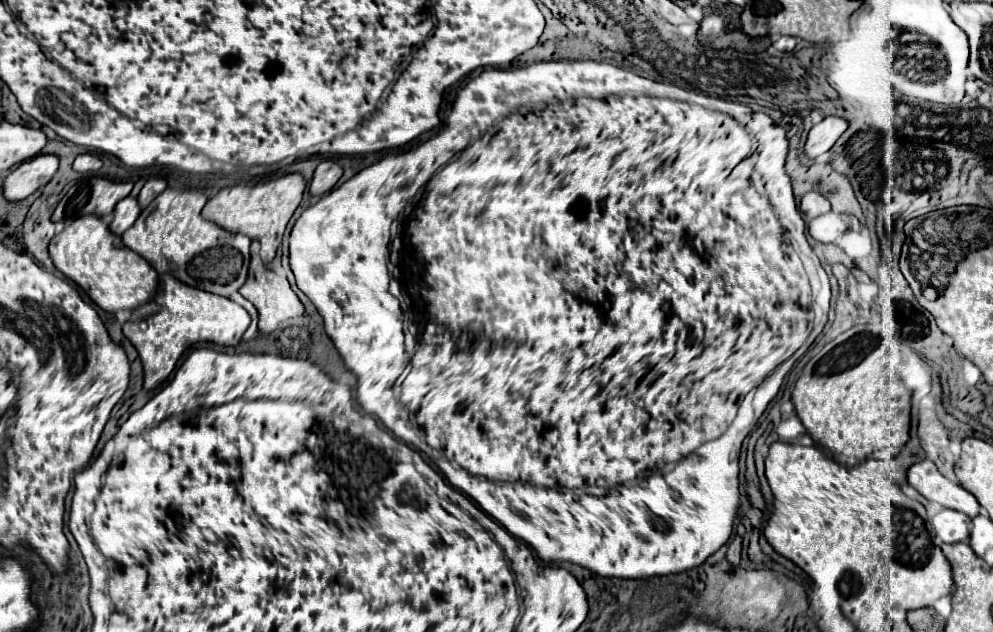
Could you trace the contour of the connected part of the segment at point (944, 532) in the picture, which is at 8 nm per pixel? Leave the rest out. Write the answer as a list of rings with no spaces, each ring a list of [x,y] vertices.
[[[944,508],[942,512],[938,512],[934,518],[932,518],[932,526],[936,530],[936,534],[952,544],[952,542],[962,542],[968,538],[970,534],[970,518],[958,510],[950,510],[950,508]]]

